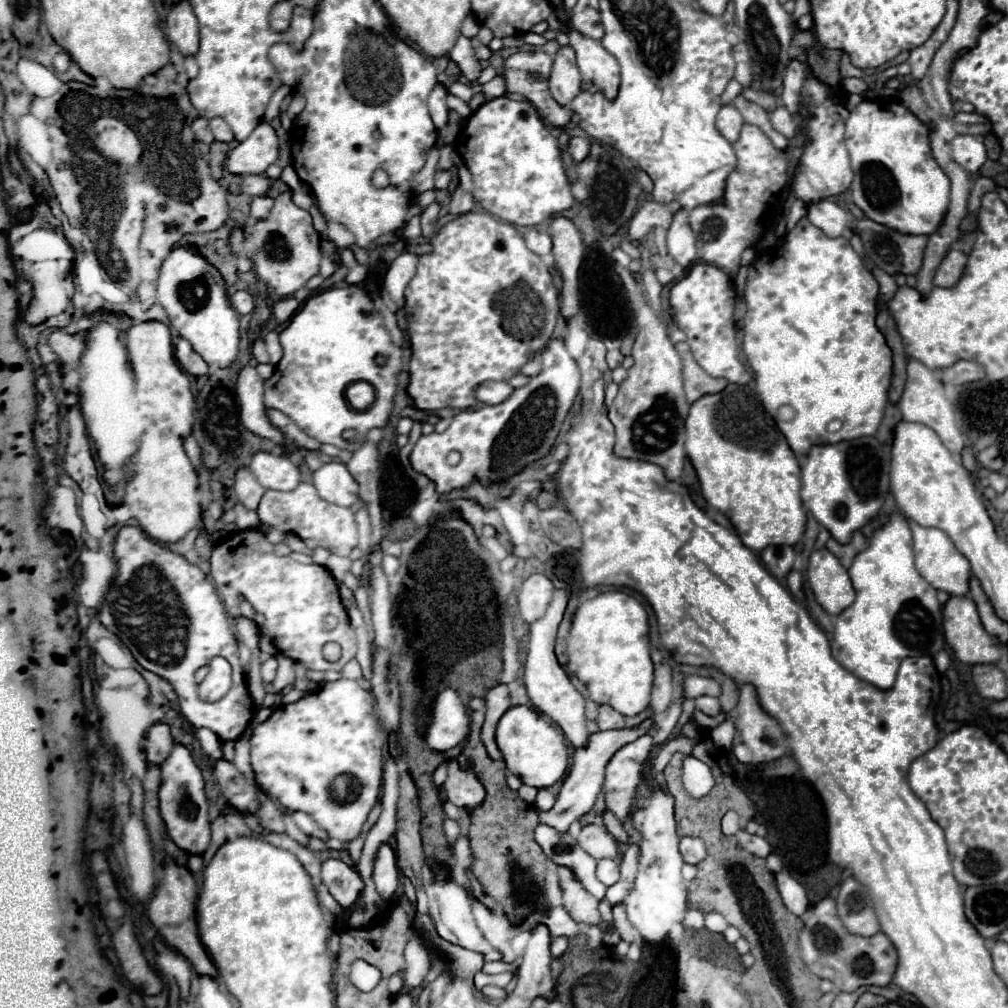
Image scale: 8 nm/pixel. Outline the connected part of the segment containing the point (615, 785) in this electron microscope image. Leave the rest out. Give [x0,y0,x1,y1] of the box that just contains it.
[603,734,653,822]

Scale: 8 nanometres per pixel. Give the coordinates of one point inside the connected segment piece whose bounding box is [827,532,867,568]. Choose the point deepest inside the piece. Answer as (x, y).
(845, 552)

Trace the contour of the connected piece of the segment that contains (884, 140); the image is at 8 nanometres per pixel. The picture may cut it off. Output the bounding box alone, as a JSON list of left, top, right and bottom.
[845,98,949,236]

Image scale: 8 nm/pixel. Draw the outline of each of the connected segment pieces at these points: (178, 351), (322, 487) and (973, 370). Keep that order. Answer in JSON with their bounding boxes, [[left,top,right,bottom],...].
[[175,340,207,376],[313,462,359,506],[941,360,985,384]]

